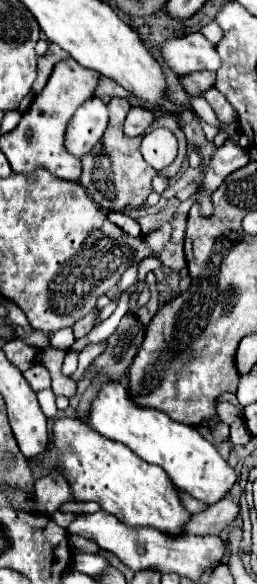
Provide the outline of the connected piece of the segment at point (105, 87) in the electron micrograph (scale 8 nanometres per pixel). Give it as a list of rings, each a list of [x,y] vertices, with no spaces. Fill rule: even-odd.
[[[102,76],[102,80],[98,82],[98,88],[96,88],[96,96],[100,96],[100,98],[114,98],[114,96],[120,96],[120,98],[128,98],[128,100],[132,100],[132,96],[130,96],[130,92],[126,92],[124,88],[118,88],[110,78],[104,78]]]

